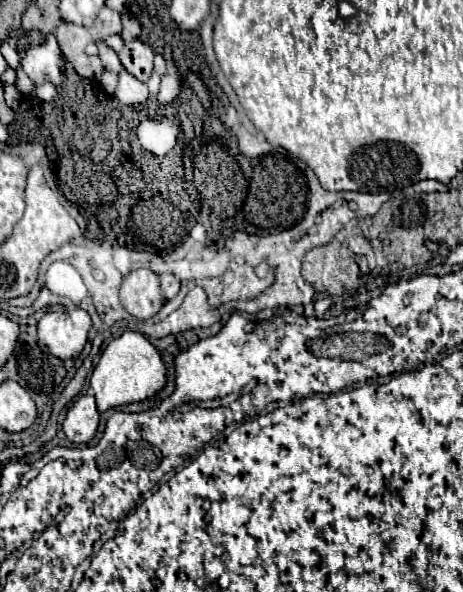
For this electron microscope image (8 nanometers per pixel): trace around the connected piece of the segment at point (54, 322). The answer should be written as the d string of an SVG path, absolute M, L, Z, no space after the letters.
M80 307L68 311L46 311L38 321L38 337L52 355L70 359L82 351L90 325L88 311Z

